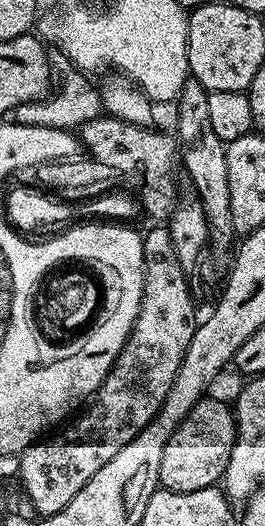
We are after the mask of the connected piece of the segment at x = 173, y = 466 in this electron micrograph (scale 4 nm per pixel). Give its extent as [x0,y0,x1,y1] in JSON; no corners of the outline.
[159,398,235,492]

